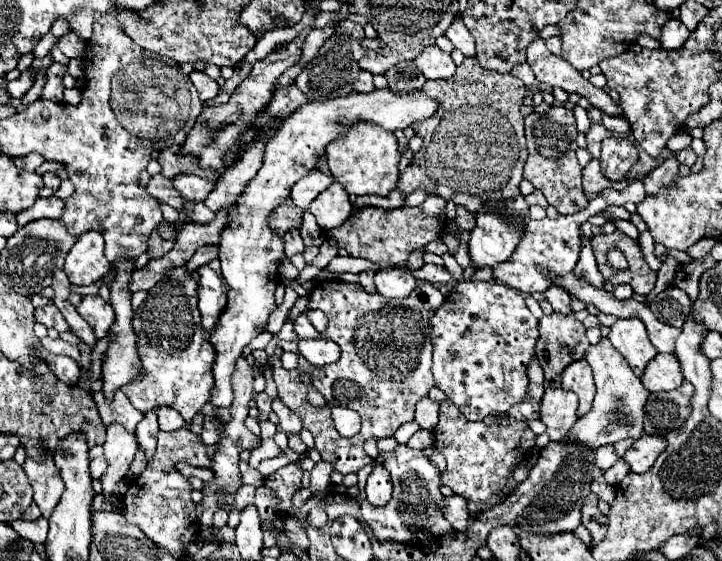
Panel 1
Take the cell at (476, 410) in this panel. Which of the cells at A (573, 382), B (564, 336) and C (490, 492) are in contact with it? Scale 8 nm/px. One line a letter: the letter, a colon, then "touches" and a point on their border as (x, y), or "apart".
A: apart
B: touches (537, 340)
C: touches (463, 413)

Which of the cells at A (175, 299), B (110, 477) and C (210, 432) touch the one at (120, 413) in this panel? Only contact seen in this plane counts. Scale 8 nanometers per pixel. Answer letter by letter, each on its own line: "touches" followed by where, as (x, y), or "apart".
A: touches (131, 402)
B: touches (122, 426)
C: apart

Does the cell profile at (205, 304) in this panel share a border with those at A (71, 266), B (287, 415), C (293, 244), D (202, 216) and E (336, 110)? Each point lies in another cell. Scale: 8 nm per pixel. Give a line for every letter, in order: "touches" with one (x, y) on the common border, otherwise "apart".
A: apart
B: apart
C: apart
D: apart
E: touches (226, 295)

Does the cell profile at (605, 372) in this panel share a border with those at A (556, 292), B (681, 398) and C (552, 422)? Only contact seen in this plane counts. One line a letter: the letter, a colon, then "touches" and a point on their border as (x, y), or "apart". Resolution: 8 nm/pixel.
A: apart
B: touches (644, 413)
C: touches (569, 429)

